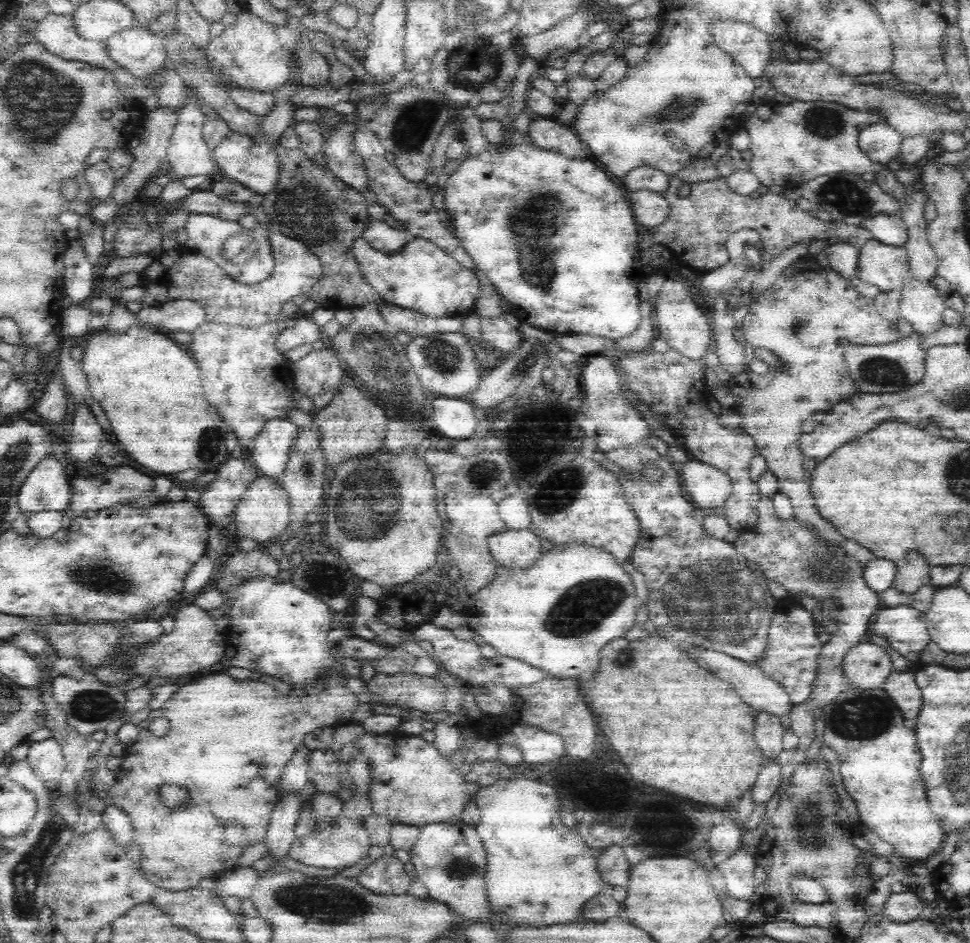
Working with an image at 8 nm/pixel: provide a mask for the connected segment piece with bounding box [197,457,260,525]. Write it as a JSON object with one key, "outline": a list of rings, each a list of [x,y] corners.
{"outline":[[[230,457],[216,473],[217,477],[202,488],[202,498],[197,503],[212,525],[234,513],[242,495],[260,475],[245,457]]]}

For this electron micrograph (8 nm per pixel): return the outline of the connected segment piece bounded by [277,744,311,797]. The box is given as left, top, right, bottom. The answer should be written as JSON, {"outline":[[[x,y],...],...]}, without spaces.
{"outline":[[[302,744],[290,757],[277,787],[279,797],[290,791],[298,793],[306,786],[306,782],[308,782],[306,777],[308,776],[308,756],[310,756],[310,753],[311,750]]]}

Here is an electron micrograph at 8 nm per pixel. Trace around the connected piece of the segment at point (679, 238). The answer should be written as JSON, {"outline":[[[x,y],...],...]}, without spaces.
{"outline":[[[669,176],[668,190],[662,194],[668,201],[670,210],[668,218],[657,227],[651,229],[652,241],[654,244],[663,245],[672,254],[682,256],[683,265],[689,265],[695,271],[705,273],[712,269],[718,268],[728,262],[730,255],[726,249],[727,240],[733,232],[743,229],[744,227],[756,230],[761,235],[764,251],[773,257],[778,257],[784,250],[791,248],[794,244],[802,242],[808,238],[830,239],[840,243],[850,243],[858,251],[862,246],[873,239],[870,232],[863,226],[849,225],[840,223],[835,224],[824,222],[816,217],[812,217],[807,211],[798,207],[797,201],[786,199],[782,194],[768,192],[760,195],[758,198],[751,198],[750,195],[740,195],[732,192],[728,187],[724,177],[709,182],[698,182],[697,184],[685,184],[678,176]]]}

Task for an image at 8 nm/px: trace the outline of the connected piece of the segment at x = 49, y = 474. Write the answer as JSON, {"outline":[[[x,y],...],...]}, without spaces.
{"outline":[[[54,455],[43,458],[18,490],[20,512],[30,516],[40,511],[68,510],[72,472],[70,467],[62,466]]]}

